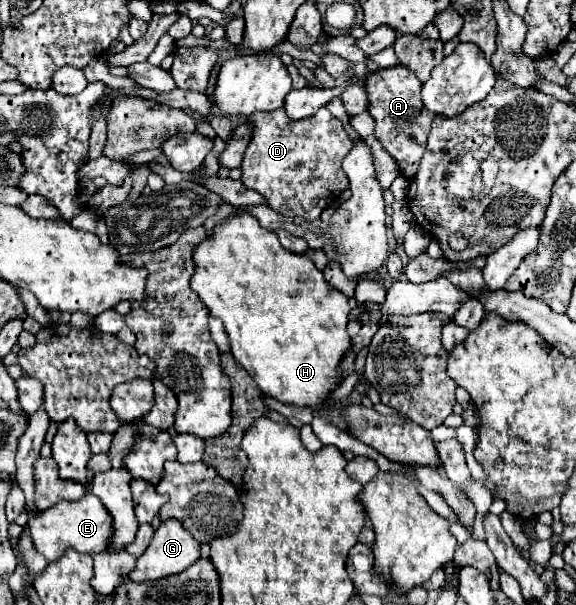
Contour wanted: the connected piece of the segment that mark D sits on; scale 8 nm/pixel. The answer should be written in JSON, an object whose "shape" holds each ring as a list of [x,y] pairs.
{"shape":[[[326,107],[300,121],[292,121],[284,109],[276,109],[272,113],[252,113],[246,123],[252,127],[252,139],[242,159],[242,183],[264,195],[268,207],[276,209],[284,217],[314,221],[320,217],[324,207],[338,201],[340,193],[348,187],[348,177],[342,171],[342,159],[350,153],[352,139],[346,135],[340,119],[336,119]]]}

